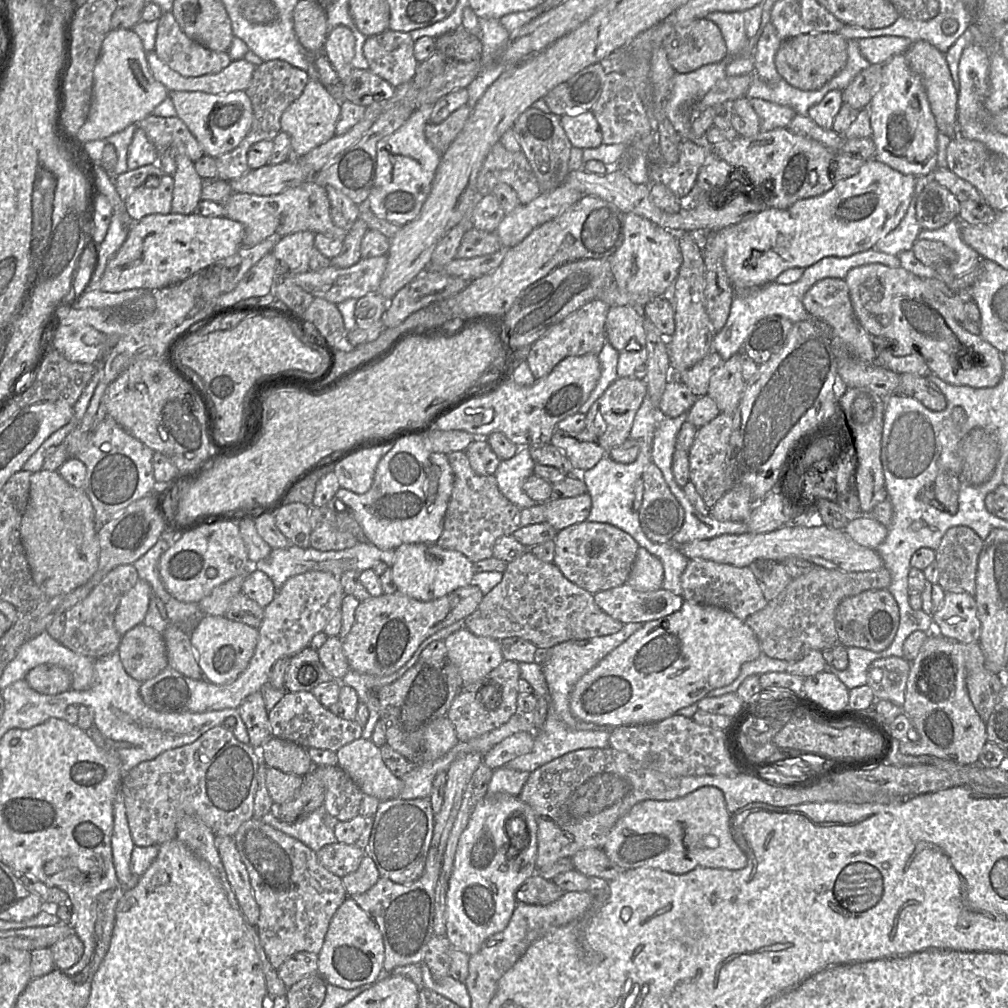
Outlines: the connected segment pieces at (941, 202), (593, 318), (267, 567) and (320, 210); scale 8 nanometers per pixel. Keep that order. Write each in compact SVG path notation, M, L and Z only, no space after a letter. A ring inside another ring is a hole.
M933 179L916 201L916 217L924 230L938 229L958 218L960 201L947 188Z
M600 299L592 300L552 326L533 345L526 362L536 380L547 376L554 367L569 356L598 355L607 342L605 321L610 306Z
M358 542L351 548L331 551L320 551L311 547L301 548L291 545L287 548L272 549L266 558L252 563L252 567L266 573L272 580L276 592L278 592L290 577L298 574L308 571L323 571L340 577L350 570L362 572L373 569L378 562L384 562L388 567L391 567L394 562L394 555L395 550L381 550L370 542Z
M313 180L269 196L232 193L222 204L224 217L244 225L243 247L255 246L271 236L286 236L299 231L322 233L341 241L347 234L347 229L336 226L331 219L331 205L325 187Z

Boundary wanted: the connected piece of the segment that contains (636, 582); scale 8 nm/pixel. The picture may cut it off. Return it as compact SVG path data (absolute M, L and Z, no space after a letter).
M639 548L627 583L635 590L648 592L662 588L664 570L659 558Z

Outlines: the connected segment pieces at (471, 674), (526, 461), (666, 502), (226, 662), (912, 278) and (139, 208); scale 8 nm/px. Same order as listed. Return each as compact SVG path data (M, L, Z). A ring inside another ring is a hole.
M465 627L444 641L446 658L457 668L463 686L477 682L505 661L499 640L476 636Z
M519 447L514 457L501 460L494 474L500 492L513 504L522 508L537 504L523 490L523 483L533 474L534 466L529 447Z
M654 463L647 465L641 479L644 485L642 503L638 510L641 529L652 542L672 542L683 525L684 509Z
M206 615L190 636L203 678L216 685L234 681L248 666L259 640L258 629L226 616Z
M873 263L852 268L844 278L849 288L850 299L854 313L866 331L874 336L884 337L892 342L892 353L895 356L907 356L919 353L925 360L931 373L941 380L958 386L973 388L989 388L996 386L1003 375L1003 354L984 340L980 335L972 334L955 320L948 308L948 298L962 289L969 289L981 275L981 265L955 278L950 284L935 278L921 278L902 267ZM976 368L969 371L967 377L960 376L955 370Z
M164 174L157 187L140 186L124 199L126 211L133 221L138 221L151 214L171 212L174 179Z

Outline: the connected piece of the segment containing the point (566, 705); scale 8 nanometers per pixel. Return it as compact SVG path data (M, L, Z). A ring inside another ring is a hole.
M644 623L624 624L617 633L598 636L588 640L567 641L555 645L545 651L540 651L539 662L549 687L551 704L556 715L570 728L576 730L594 730L611 732L615 727L603 726L585 722L575 717L570 707L570 697L576 683L590 670L596 667L611 651L626 641L633 633L639 630Z

